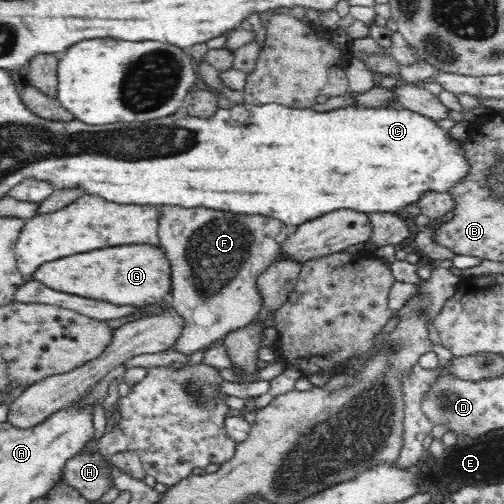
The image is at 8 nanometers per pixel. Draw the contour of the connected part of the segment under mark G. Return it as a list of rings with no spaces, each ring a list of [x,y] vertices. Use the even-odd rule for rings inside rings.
[[[130,244],[112,248],[96,250],[96,252],[83,252],[76,256],[68,256],[64,260],[55,260],[44,263],[33,274],[32,280],[40,281],[48,288],[60,292],[67,292],[87,299],[101,300],[127,307],[148,307],[160,303],[171,302],[171,264],[161,246],[151,244]]]

